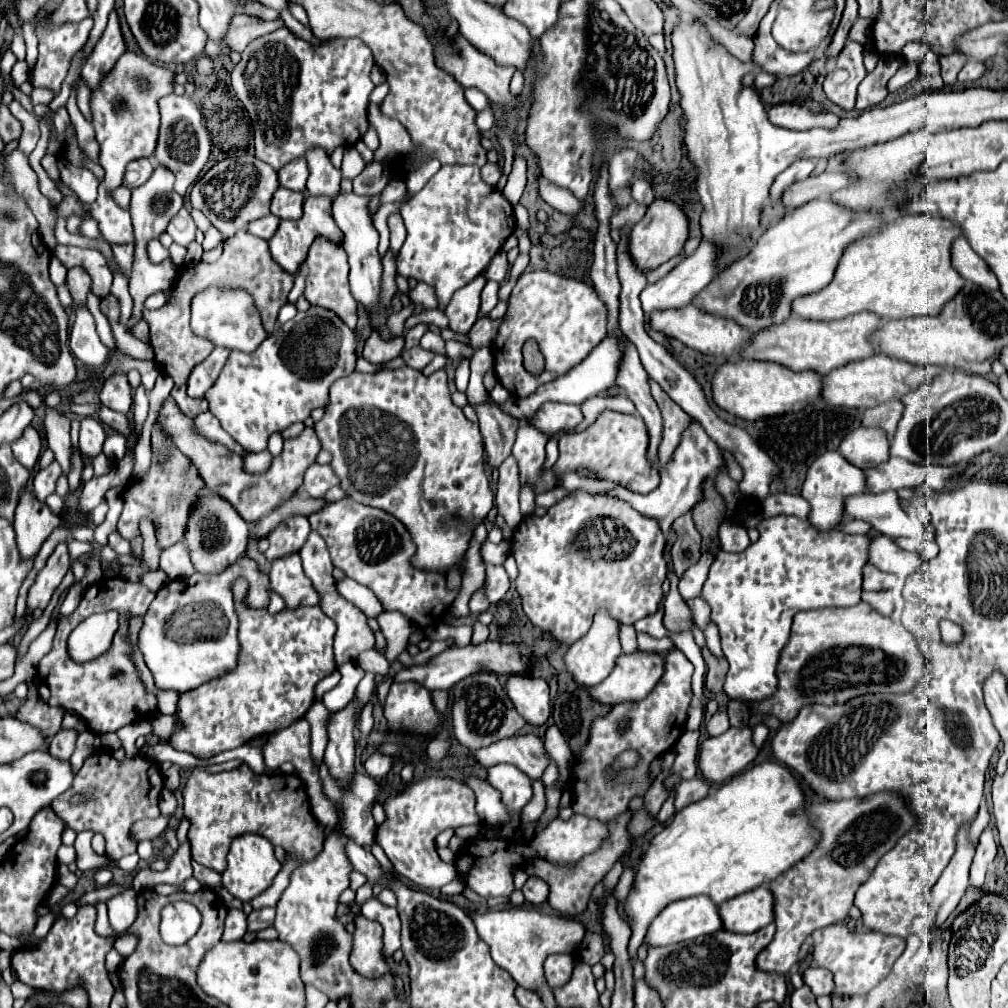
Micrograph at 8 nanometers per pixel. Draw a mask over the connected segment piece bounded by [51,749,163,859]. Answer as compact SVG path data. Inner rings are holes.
M97 749L91 753L81 771L73 779L73 787L67 789L63 795L55 797L51 801L51 807L61 819L67 821L67 825L75 831L93 831L101 833L107 843L107 857L119 859L123 855L135 853L137 841L131 837L131 825L141 819L155 819L161 815L159 811L159 797L163 791L163 775L159 771L159 765L137 751L131 757L125 757L123 761L117 761L109 749ZM75 793L85 793L91 799L83 805L71 805L69 797Z

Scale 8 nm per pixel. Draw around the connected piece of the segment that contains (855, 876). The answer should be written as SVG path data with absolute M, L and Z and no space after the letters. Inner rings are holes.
M879 793L865 799L843 801L811 799L807 815L819 831L817 847L769 883L775 911L775 937L755 959L755 967L765 973L787 975L797 961L801 943L811 931L843 921L853 907L859 883L871 875L881 855L895 847L903 833L915 825L915 815L907 811L907 803L903 803L899 793ZM837 857L841 857L841 863Z

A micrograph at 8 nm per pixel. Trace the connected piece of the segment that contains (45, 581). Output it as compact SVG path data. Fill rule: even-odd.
M59 543L55 547L55 551L51 553L51 557L47 559L47 565L43 567L43 571L37 575L33 587L29 589L29 597L27 597L27 609L45 609L47 603L51 601L55 589L59 587L59 583L63 581L65 573L69 571L69 549L67 543Z

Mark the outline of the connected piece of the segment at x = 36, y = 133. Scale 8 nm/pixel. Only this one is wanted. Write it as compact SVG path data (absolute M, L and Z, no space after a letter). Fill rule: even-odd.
M17 99L9 105L9 111L23 123L23 133L25 133L25 135L21 137L21 146L19 148L29 155L36 147L40 138L39 123L37 123L37 121L41 120L41 116L37 116L34 110L33 113L27 113ZM35 118L37 121L35 121Z

